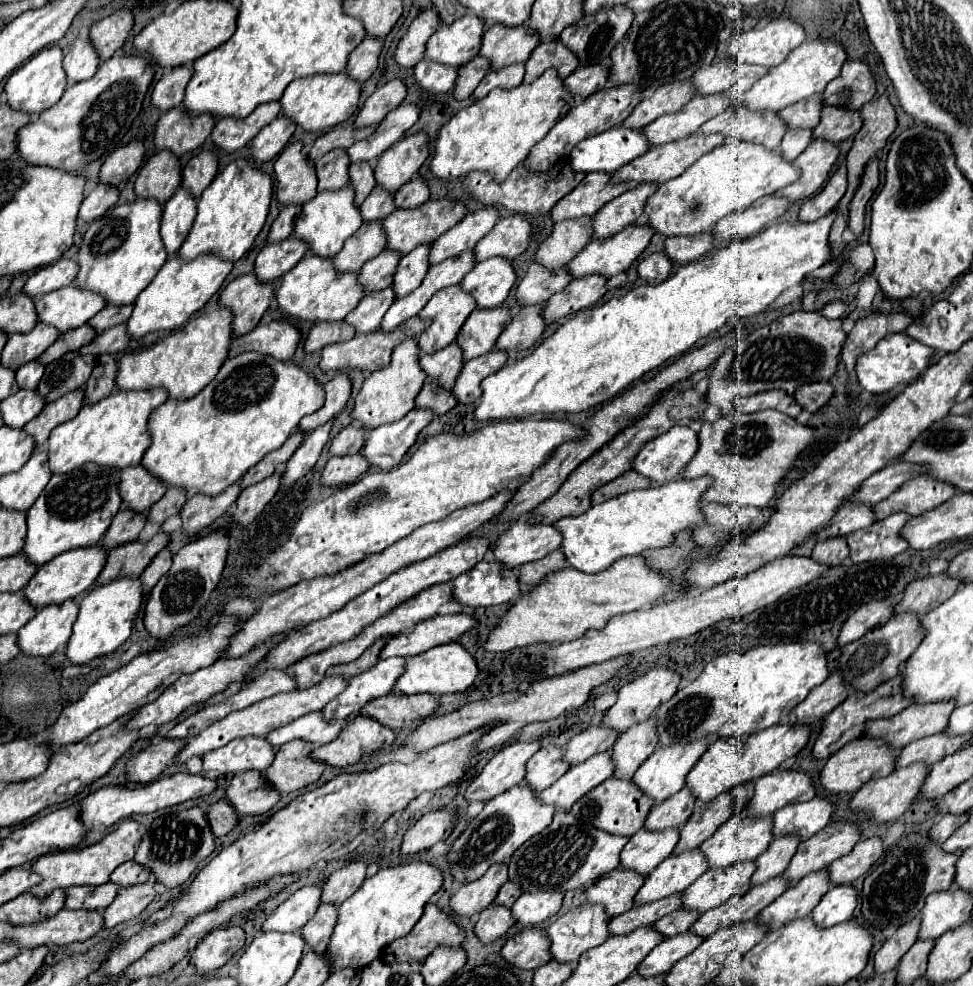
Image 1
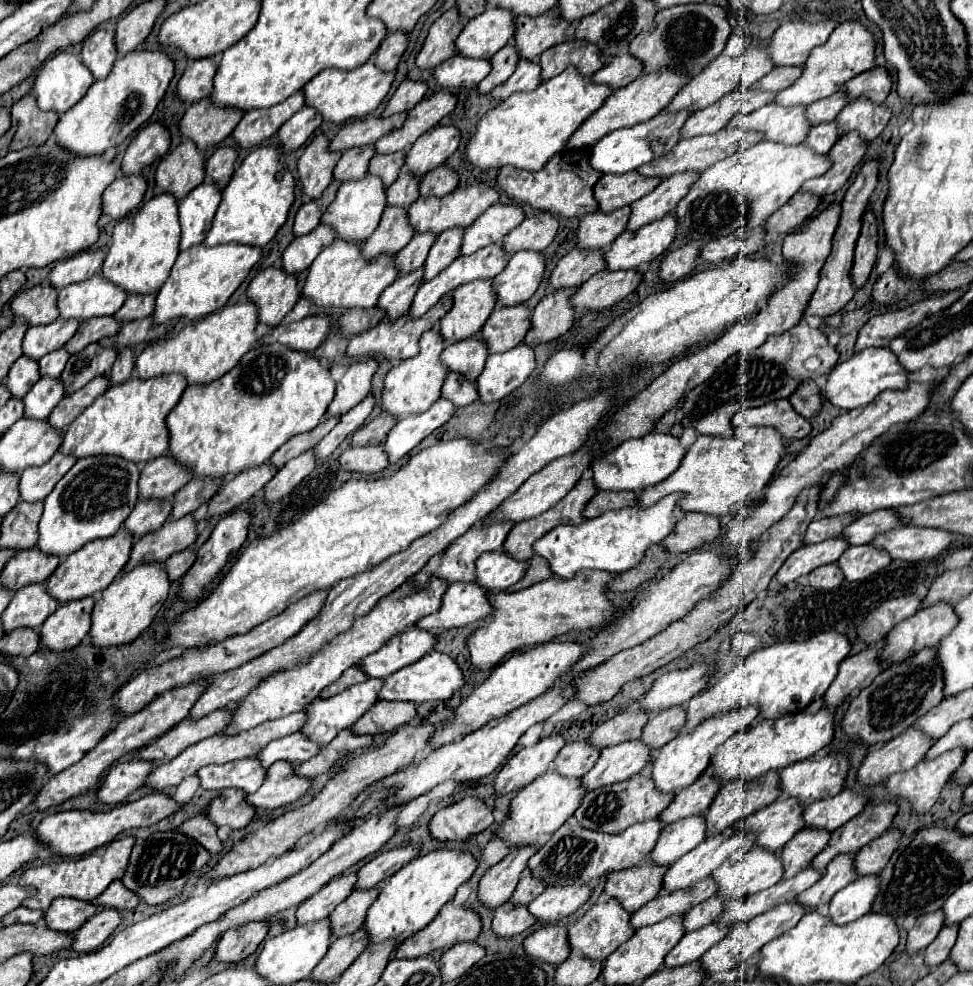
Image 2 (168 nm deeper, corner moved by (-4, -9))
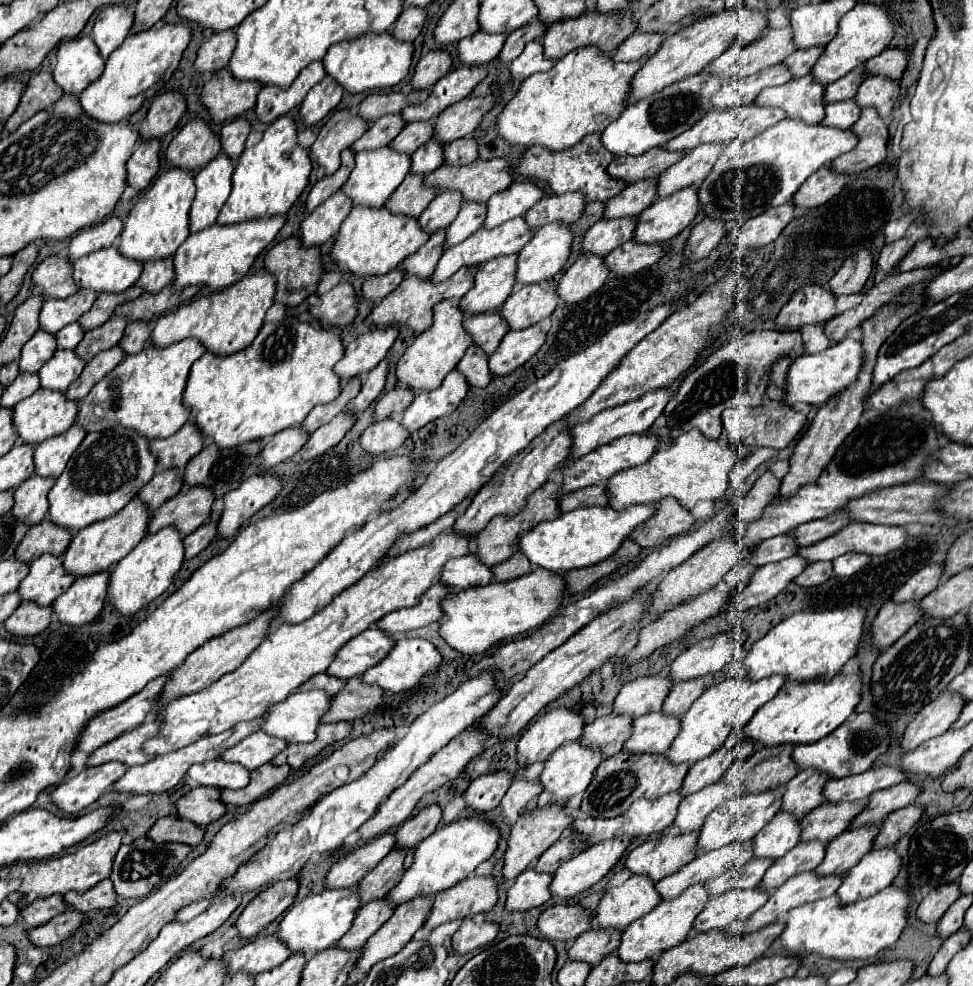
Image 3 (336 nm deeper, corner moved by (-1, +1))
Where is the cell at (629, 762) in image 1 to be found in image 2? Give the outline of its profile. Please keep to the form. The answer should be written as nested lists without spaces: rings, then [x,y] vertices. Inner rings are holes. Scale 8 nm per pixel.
[[[676,706],[676,708],[668,708],[656,716],[650,716],[648,724],[644,726],[642,730],[642,744],[646,744],[648,748],[654,748],[660,750],[666,742],[670,742],[672,738],[678,736],[678,730],[682,728],[684,724],[684,708],[682,706]]]

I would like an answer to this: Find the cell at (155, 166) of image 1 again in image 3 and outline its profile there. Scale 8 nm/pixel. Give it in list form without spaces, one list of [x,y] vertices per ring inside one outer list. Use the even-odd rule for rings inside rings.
[[[205,120],[185,124],[167,148],[167,160],[177,168],[201,170],[209,160],[221,152],[219,136]]]

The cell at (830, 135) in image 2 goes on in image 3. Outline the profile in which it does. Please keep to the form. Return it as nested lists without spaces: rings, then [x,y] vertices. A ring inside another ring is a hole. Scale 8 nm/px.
[[[855,98],[841,100],[841,102],[831,102],[831,104],[827,104],[825,112],[827,114],[825,114],[823,124],[837,126],[837,128],[843,128],[843,130],[853,126],[859,120],[859,116],[861,116],[861,108],[855,102]]]

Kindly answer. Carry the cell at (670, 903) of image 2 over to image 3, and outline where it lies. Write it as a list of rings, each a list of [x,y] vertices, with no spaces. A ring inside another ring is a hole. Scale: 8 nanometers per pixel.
[[[739,840],[731,842],[723,848],[709,850],[707,854],[699,854],[695,860],[685,864],[671,876],[665,876],[657,882],[657,890],[663,900],[671,900],[679,896],[685,888],[693,886],[695,882],[711,882],[717,876],[725,874],[733,866],[743,866],[753,858],[753,840]]]

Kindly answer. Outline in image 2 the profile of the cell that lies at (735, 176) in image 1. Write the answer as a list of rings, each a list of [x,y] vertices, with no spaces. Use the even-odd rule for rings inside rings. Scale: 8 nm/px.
[[[762,140],[752,148],[738,150],[732,156],[706,168],[690,186],[688,196],[678,202],[674,212],[678,234],[686,236],[688,240],[708,242],[720,236],[728,236],[742,226],[764,226],[766,218],[782,204],[786,204],[788,198],[794,196],[806,180],[822,176],[828,168],[828,158],[824,154],[820,156],[812,152],[804,144],[784,146]]]

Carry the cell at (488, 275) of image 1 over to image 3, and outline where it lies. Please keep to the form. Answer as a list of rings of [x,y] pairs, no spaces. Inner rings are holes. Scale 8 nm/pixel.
[[[551,222],[535,230],[531,242],[519,252],[517,282],[535,284],[553,278],[571,256],[573,232],[569,224]]]

